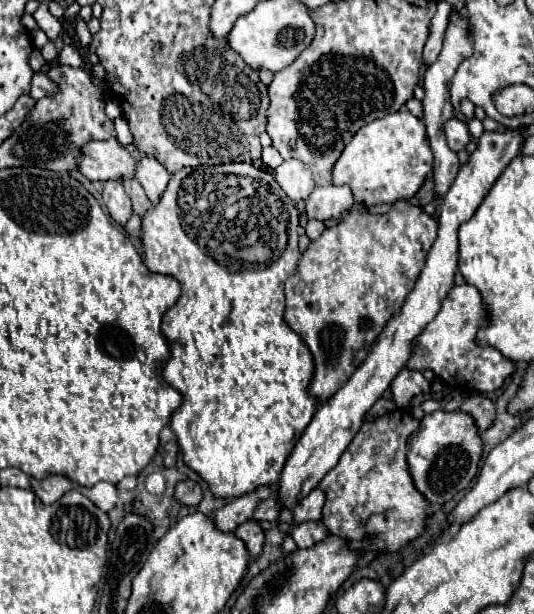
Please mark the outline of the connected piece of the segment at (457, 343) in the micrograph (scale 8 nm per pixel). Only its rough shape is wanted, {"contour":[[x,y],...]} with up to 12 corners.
{"contour":[[454,286],[414,340],[408,368],[498,390],[516,364],[480,348],[490,320],[478,288]]}

